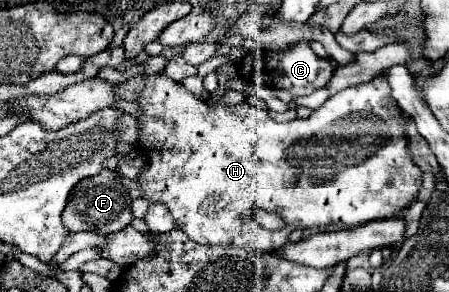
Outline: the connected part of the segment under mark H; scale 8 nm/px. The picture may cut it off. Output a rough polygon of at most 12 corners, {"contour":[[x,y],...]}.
{"contour":[[165,74],[143,198],[275,252],[393,218],[423,172],[381,76],[279,124]]}

